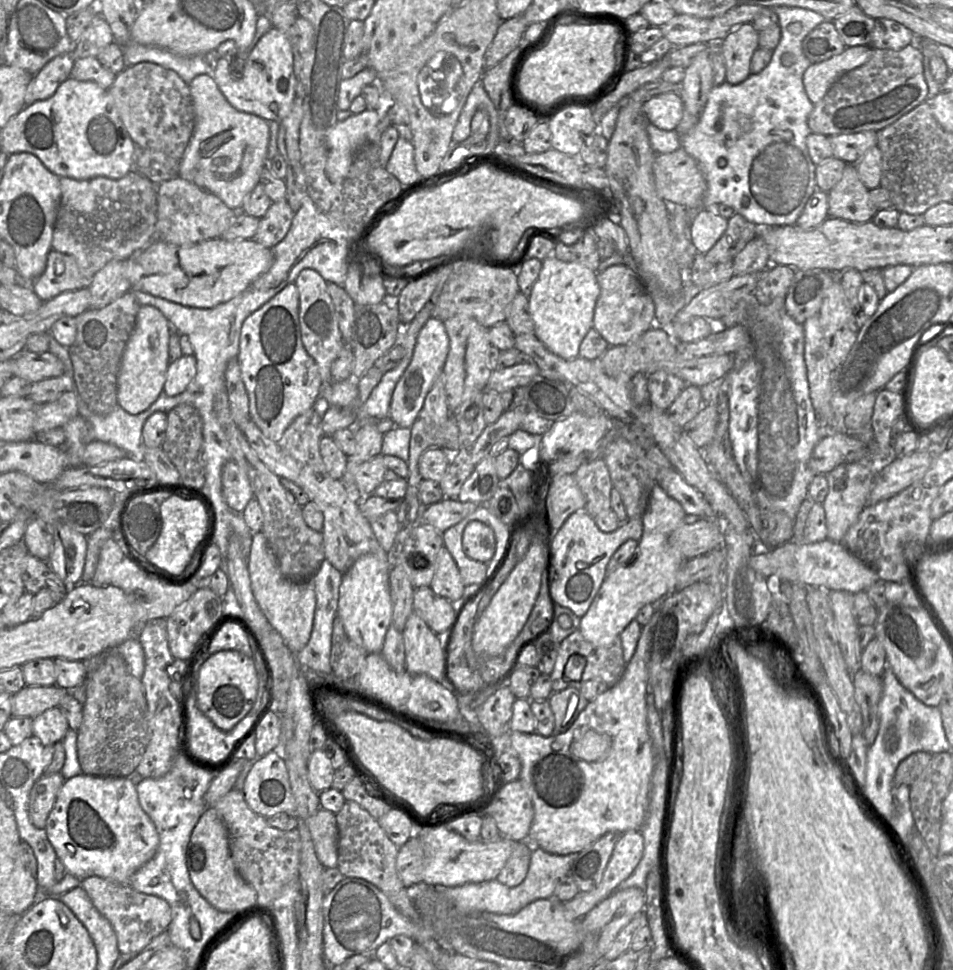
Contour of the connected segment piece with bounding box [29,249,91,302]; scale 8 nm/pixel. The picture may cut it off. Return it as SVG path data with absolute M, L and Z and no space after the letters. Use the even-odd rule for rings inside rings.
M52 249L47 255L45 271L29 285L46 302L61 293L87 287L90 280L81 273L73 256Z

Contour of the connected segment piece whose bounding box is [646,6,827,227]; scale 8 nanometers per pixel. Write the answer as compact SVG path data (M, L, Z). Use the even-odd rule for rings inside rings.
M776 6L773 10L779 18L781 38L773 50L771 61L761 72L750 74L737 85L726 81L714 85L698 123L683 137L675 130L661 130L649 122L646 126L651 147L656 154L671 153L682 147L695 159L707 185L701 209L714 210L715 206L726 204L758 227L795 225L807 200L817 190L816 165L810 158L806 144L808 135L812 133L808 117L814 104L808 98L803 84L803 74L812 63L803 52L802 42L817 25L827 19L801 7ZM793 22L801 23L800 33L792 34L788 30Z

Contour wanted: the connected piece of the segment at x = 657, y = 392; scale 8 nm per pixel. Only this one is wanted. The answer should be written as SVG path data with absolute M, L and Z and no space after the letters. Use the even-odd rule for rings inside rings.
M660 370L647 375L650 403L663 411L672 405L686 386L683 380L666 371Z

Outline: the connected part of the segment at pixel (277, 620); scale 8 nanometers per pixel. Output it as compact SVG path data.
M262 531L252 535L248 571L251 589L258 606L270 625L280 634L288 649L296 655L306 646L313 628L316 607L314 578L302 583L287 580L282 575Z

